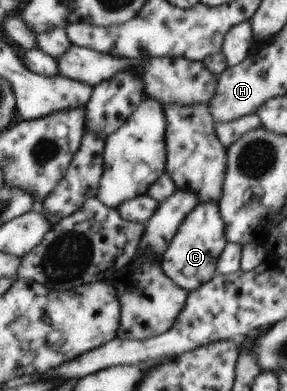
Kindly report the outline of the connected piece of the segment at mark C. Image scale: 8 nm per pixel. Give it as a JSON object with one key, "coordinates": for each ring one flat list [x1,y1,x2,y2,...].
{"coordinates":[[219,203,198,204,184,217,159,265,173,283,190,294,217,274,218,257,228,243]]}

